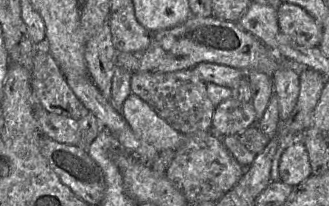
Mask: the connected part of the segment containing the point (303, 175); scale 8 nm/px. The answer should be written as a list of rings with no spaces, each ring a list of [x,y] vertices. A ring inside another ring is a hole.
[[[300,139],[294,140],[281,154],[279,179],[282,183],[295,187],[311,175],[307,151]]]

